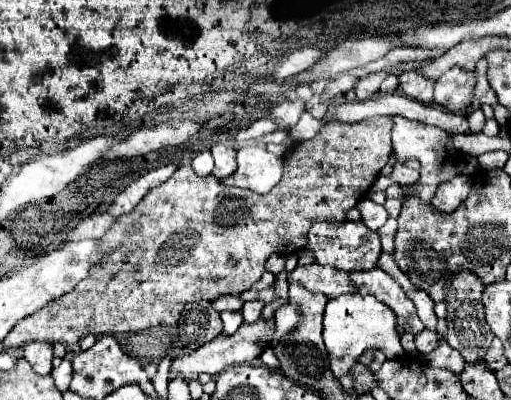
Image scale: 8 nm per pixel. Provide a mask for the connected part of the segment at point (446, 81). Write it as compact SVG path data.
M450 68L434 82L434 104L456 112L470 106L472 90L476 84L474 72L464 72L462 68Z

